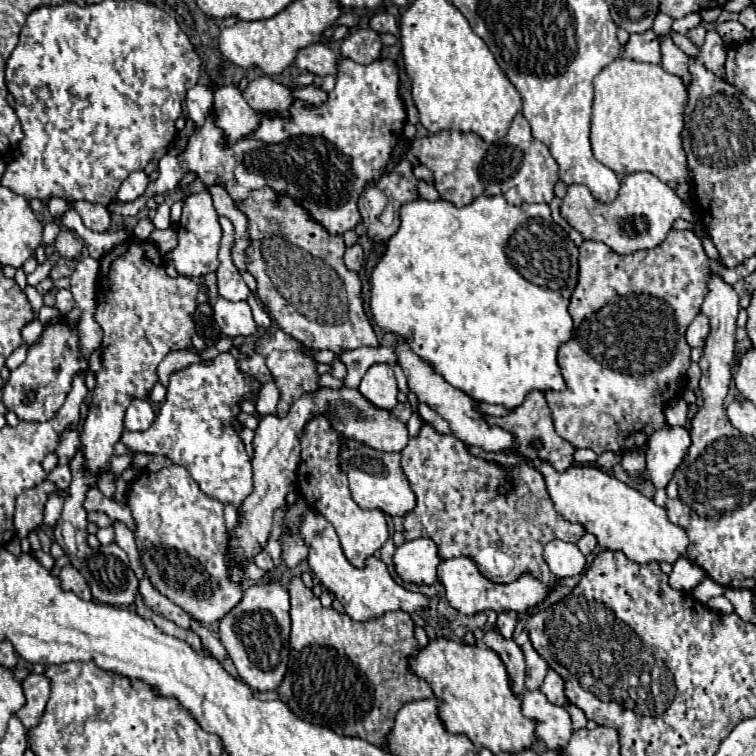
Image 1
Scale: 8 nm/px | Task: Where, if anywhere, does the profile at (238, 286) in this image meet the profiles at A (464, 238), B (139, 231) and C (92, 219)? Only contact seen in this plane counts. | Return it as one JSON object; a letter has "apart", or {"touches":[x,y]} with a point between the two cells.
{"A":"apart","B":"apart","C":"apart"}

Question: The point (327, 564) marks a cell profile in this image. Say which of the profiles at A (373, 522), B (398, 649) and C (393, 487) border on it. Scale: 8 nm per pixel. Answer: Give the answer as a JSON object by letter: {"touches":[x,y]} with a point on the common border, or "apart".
{"A":{"touches":[340,542]},"B":{"touches":[375,617]},"C":"apart"}

